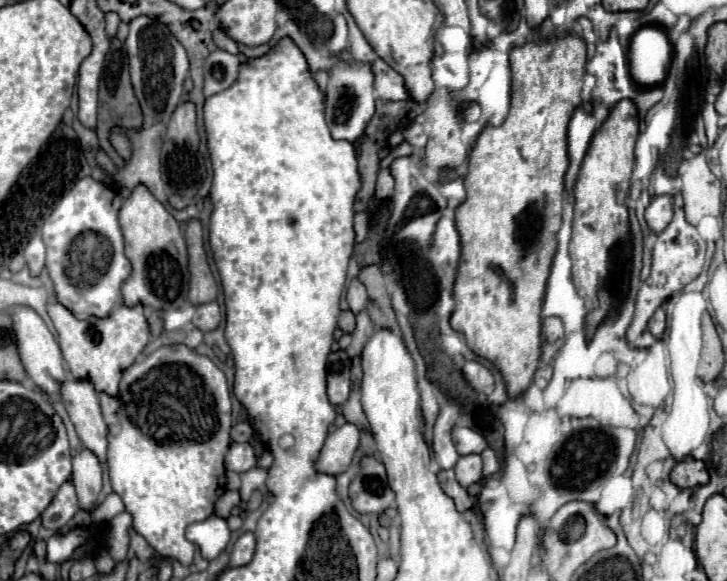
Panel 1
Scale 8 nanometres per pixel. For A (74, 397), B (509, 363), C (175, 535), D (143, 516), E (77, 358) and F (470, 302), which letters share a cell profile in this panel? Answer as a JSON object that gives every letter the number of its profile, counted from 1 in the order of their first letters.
{"A":1,"B":2,"C":3,"D":3,"E":4,"F":2}

